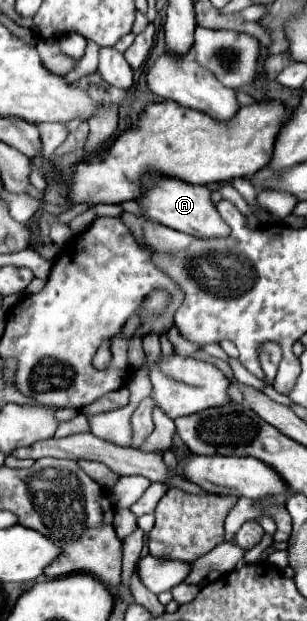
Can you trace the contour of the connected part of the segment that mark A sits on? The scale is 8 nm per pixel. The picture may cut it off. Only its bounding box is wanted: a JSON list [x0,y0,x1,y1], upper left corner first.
[138,177,230,239]

